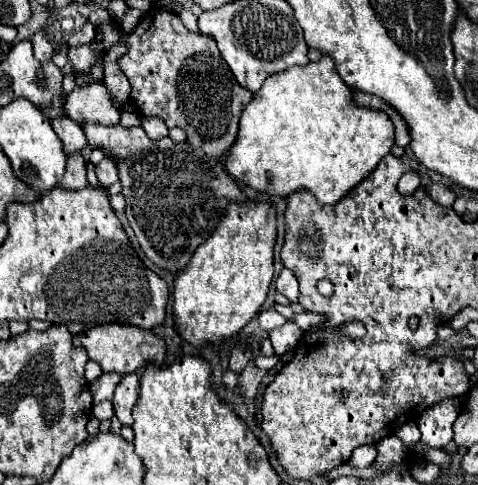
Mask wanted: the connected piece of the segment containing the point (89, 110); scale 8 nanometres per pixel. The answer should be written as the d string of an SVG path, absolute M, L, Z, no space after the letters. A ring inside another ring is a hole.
M90 82L82 88L76 86L68 96L68 114L76 122L92 120L100 124L118 124L122 106L116 106L104 82Z

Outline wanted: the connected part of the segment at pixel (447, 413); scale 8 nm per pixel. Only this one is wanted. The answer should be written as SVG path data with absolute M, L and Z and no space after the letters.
M442 400L428 408L418 420L421 441L432 448L444 448L452 440L452 424L460 412L458 400Z

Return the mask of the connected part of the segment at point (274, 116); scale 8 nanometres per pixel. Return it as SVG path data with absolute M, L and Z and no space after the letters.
M322 56L318 62L306 66L292 66L266 78L262 88L254 94L240 116L240 130L232 148L224 154L224 168L242 184L268 194L288 198L292 192L308 190L322 204L336 204L348 194L348 190L390 152L394 144L392 122L378 110L358 108L352 102L352 92L344 86L336 72L334 60Z

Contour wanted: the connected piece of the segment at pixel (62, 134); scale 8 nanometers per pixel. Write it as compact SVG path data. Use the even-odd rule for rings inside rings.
M54 118L52 124L54 124L52 128L56 130L56 134L58 134L62 144L64 144L66 156L84 150L88 140L86 140L82 128L74 120L70 120L70 118Z

